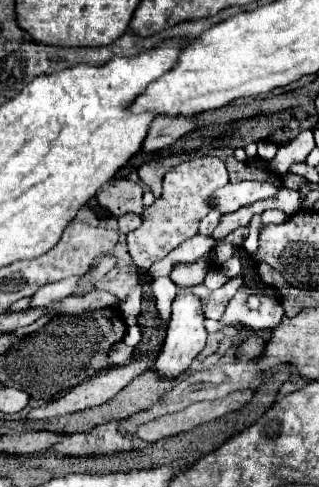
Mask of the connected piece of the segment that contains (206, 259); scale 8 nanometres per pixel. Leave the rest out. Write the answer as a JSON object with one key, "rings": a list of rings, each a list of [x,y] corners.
{"rings":[[[206,253],[204,257],[200,257],[198,261],[190,263],[190,265],[178,265],[172,269],[170,279],[178,285],[178,287],[186,287],[186,285],[200,285],[208,273],[210,267],[210,253]]]}

